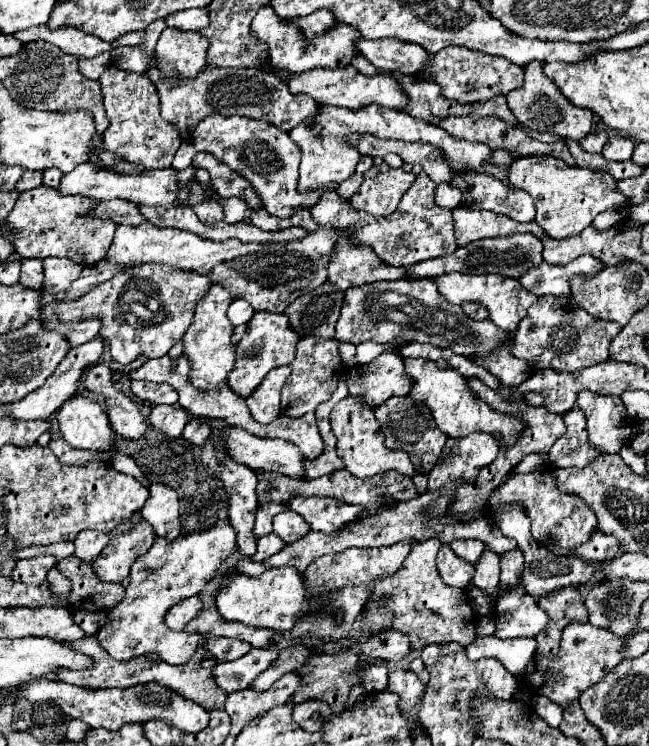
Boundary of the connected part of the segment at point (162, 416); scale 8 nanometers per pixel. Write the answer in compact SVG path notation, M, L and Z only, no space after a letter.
M178 403L176 405L156 405L148 417L148 425L160 433L166 433L168 437L180 437L186 423L188 423L186 411Z

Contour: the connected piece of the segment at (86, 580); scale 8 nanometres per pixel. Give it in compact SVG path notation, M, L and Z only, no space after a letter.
M74 555L60 559L58 569L72 581L70 603L62 605L70 611L104 611L106 607L120 603L124 597L124 587L120 583L106 583L98 579L94 567Z

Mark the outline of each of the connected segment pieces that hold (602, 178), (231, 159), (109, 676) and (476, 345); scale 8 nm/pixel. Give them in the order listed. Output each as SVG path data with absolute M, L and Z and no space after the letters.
M518 157L510 165L508 179L512 181L512 187L524 189L532 195L536 205L536 223L546 231L546 235L556 239L578 235L602 211L620 211L624 207L630 207L630 199L618 189L618 181L610 173L568 167L562 159L556 157Z
M212 115L198 123L192 133L192 145L196 151L212 153L218 161L226 163L240 177L248 179L270 215L290 217L300 205L304 205L304 197L296 193L300 149L288 133L276 129L274 125L240 115Z
M84 637L80 641L62 641L62 645L84 653L92 659L92 667L84 669L84 671L74 671L74 669L56 669L56 677L58 681L64 683L72 683L78 687L88 687L88 689L104 689L104 687L132 687L138 683L148 683L148 681L156 681L164 687L174 689L176 693L180 693L184 699L196 701L200 707L204 707L206 711L212 709L224 709L226 697L228 693L224 689L220 689L214 679L212 679L212 669L216 665L216 657L212 657L212 653L208 653L208 649L204 645L200 645L196 649L196 653L192 655L192 659L184 665L168 665L164 661L152 661L148 657L134 657L128 661L116 661L112 657L108 657L108 653L104 653L104 649L100 649L100 643L96 641L96 637Z
M432 277L424 279L398 279L376 281L370 285L350 287L344 291L344 303L340 319L336 323L336 339L348 343L430 343L436 347L448 347L458 355L490 353L502 339L510 339L508 333L500 333L492 321L472 321L462 307L456 307L440 297Z

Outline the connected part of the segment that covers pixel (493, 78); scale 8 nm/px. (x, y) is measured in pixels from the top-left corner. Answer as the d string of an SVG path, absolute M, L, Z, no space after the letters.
M444 47L436 55L432 55L432 65L424 69L424 73L416 75L424 81L436 81L442 87L444 97L468 103L468 101L486 101L496 95L506 95L512 89L522 85L522 67L512 65L512 61L496 55L488 55L482 51L472 51L468 47Z

